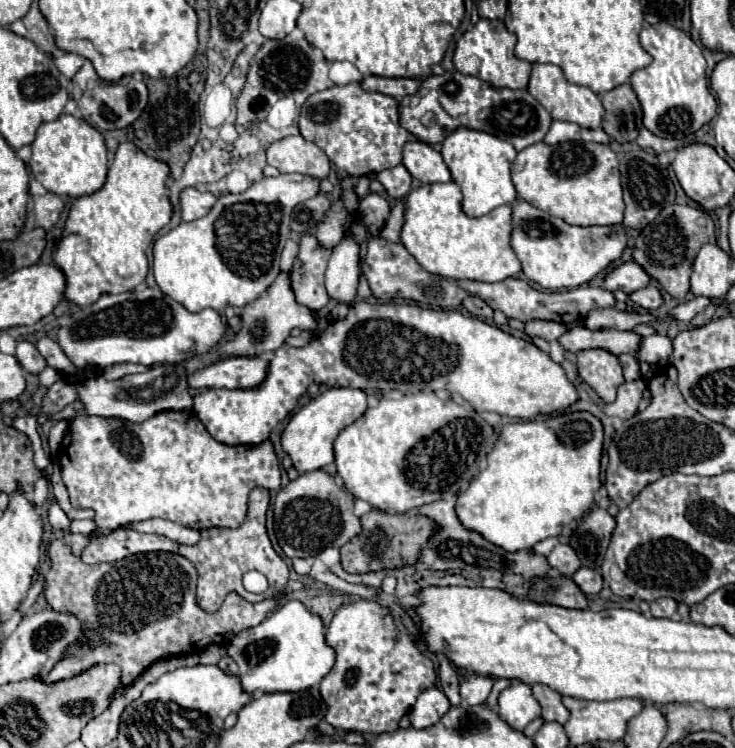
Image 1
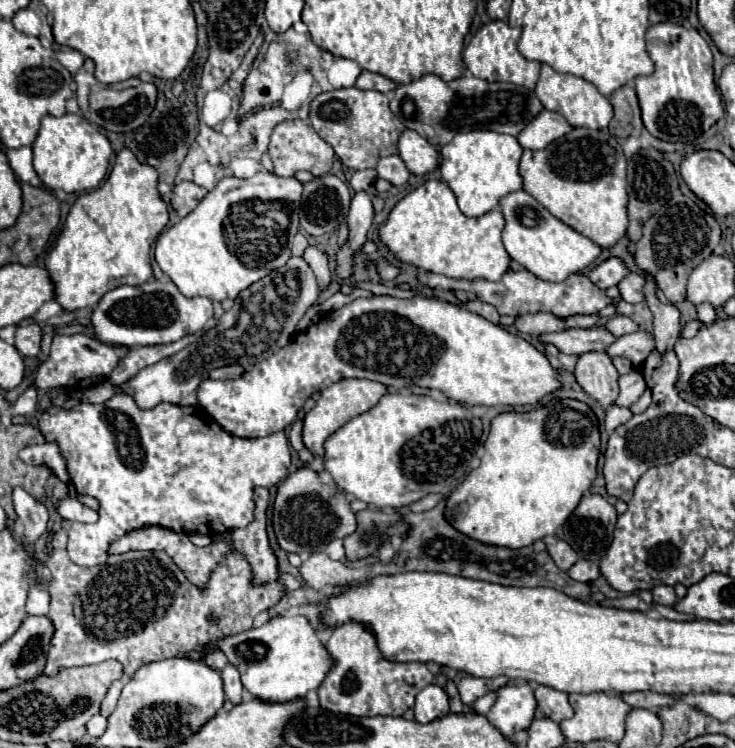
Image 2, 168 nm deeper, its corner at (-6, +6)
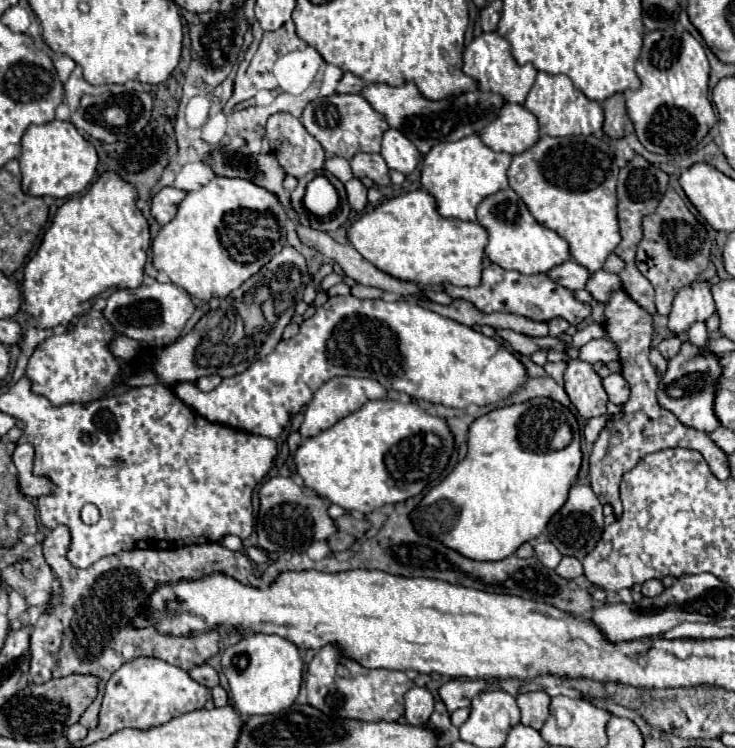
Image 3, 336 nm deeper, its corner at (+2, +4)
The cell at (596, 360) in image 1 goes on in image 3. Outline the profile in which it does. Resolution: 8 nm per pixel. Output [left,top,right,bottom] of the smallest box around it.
[565,359,607,419]

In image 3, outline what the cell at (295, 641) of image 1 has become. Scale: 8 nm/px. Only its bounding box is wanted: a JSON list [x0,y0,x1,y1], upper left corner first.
[221,633,303,715]

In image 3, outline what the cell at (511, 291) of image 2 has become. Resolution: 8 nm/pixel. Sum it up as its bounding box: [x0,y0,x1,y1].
[445,263,591,325]

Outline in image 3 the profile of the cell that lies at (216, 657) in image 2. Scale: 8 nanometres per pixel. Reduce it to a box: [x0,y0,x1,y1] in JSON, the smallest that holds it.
[189,663,219,687]

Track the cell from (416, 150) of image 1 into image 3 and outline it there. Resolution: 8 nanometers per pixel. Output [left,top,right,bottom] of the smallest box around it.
[381,129,421,175]

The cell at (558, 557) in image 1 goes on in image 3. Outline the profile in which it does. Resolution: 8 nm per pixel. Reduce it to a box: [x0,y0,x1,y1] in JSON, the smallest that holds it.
[535,541,563,569]

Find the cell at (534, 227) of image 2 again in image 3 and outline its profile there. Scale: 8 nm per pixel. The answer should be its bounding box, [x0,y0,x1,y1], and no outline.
[477,189,571,275]

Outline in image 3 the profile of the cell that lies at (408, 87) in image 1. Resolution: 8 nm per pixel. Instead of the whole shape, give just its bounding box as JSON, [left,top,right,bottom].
[337,73,365,93]

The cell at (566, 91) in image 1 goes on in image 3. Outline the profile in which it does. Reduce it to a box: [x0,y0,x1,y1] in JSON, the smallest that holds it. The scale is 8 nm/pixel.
[525,73,603,137]

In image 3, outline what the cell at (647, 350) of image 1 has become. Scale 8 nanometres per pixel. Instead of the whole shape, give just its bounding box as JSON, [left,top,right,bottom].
[579,339,619,363]

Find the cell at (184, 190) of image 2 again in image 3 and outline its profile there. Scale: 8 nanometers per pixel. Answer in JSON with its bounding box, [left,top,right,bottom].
[151,187,187,225]

